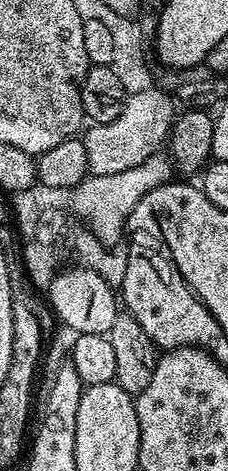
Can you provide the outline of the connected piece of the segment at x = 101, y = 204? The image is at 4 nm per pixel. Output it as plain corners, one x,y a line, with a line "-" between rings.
163,151
149,155
145,163
137,163
137,167
129,167
129,171
117,171
117,175
88,175
77,188
70,190
71,209
87,224
84,226
89,232
101,239
103,245
118,246
118,241
124,240
127,220
133,207
137,207
137,203
141,203
141,199
149,195
149,191
168,184
172,180
171,175
173,176
171,158

